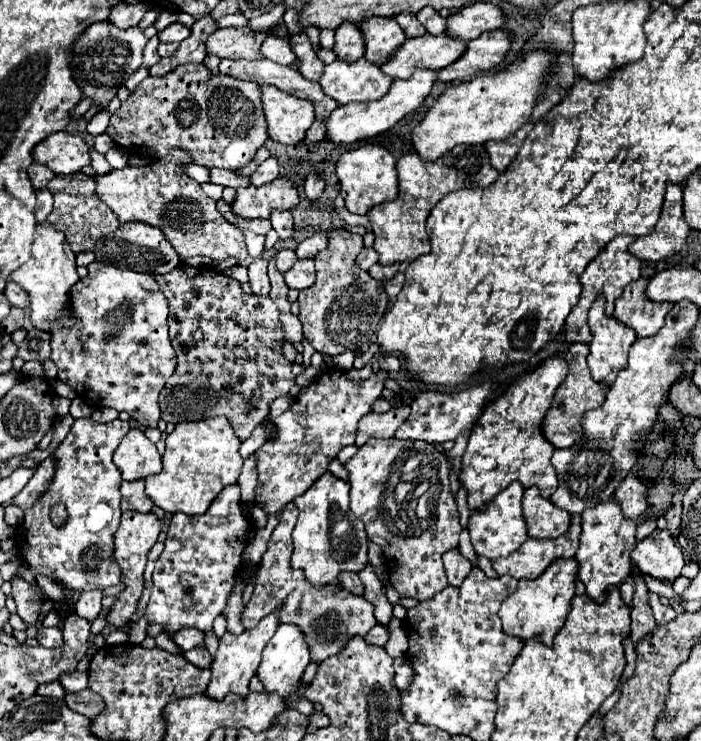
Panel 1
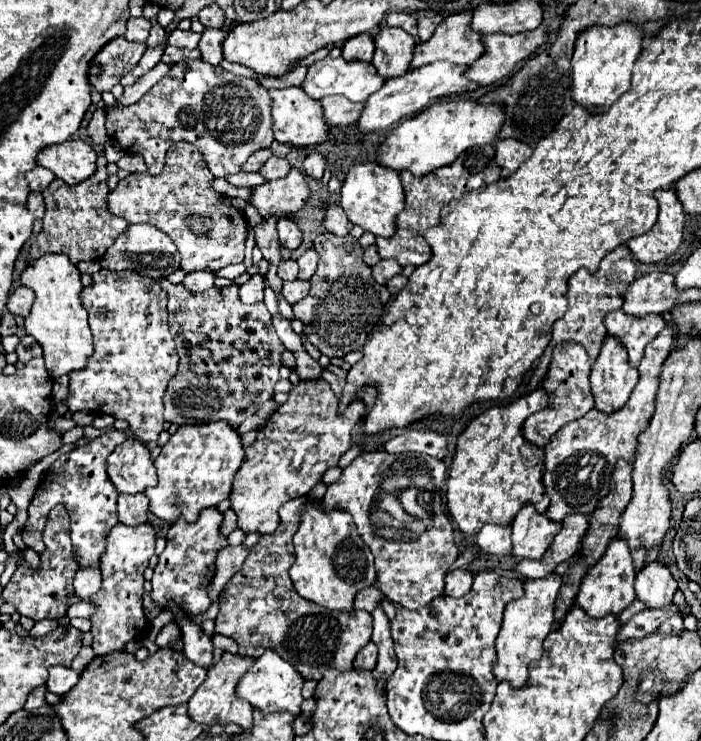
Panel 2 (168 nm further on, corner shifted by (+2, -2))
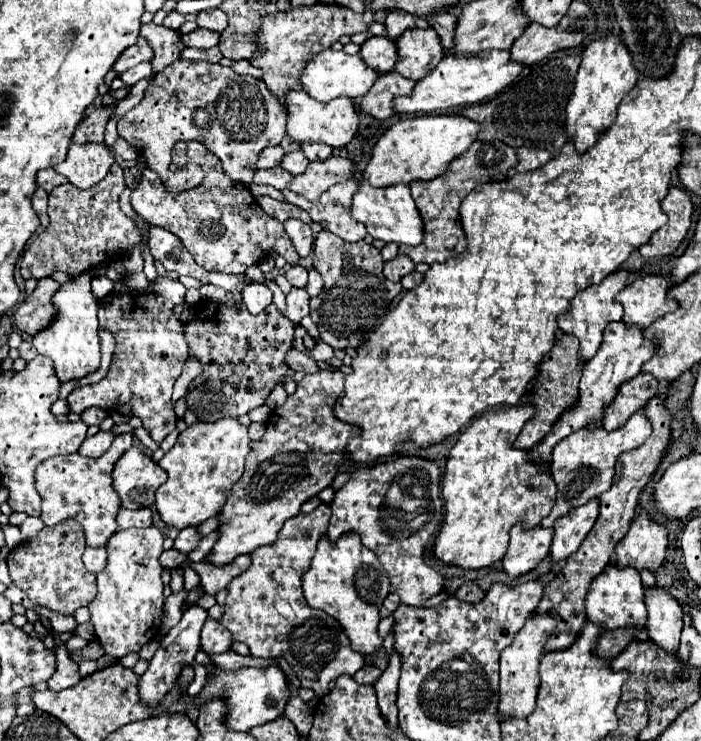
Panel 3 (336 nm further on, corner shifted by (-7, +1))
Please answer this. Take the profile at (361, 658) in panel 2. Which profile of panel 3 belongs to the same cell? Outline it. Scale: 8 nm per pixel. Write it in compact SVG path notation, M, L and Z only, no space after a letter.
M365 665L363 669L359 669L353 675L353 679L357 679L357 683L361 683L361 685L375 685L375 681L379 677L381 677L381 671L377 667L373 667L373 665Z

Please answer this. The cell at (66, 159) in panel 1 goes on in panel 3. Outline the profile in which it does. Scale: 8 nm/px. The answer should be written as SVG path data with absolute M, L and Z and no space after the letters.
M73 143L67 151L67 159L55 165L55 169L65 175L75 187L89 189L105 179L113 163L115 159L111 159L111 151L103 143Z

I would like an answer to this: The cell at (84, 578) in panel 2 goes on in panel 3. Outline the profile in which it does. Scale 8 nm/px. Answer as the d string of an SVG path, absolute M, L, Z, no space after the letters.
M87 547L83 553L83 563L91 573L103 571L107 563L107 551L103 547Z

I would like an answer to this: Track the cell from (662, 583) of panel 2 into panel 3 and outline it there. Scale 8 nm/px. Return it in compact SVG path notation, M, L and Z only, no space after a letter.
M653 587L645 591L647 605L647 635L665 653L677 655L679 635L683 629L683 605L665 589Z

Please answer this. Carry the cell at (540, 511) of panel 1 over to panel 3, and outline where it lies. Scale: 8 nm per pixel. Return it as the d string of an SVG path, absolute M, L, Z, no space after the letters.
M517 523L509 531L509 547L501 561L501 569L511 577L521 577L529 571L533 571L549 553L551 541L553 541L553 529L545 527L533 527L533 529L521 529Z

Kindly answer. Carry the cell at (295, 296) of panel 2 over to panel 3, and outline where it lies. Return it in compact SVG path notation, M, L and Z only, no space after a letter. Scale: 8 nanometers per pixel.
M293 287L293 289L289 291L289 295L287 295L285 317L287 317L291 323L299 325L299 321L301 321L305 315L309 315L309 295L307 295L305 289Z

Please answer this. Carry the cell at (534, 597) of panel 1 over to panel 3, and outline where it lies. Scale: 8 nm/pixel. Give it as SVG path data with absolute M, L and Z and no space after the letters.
M533 615L527 619L525 627L515 635L513 643L501 651L501 689L499 689L499 707L497 717L499 721L517 717L525 719L535 711L535 697L539 689L539 661L543 647L553 633L553 617L551 615Z

